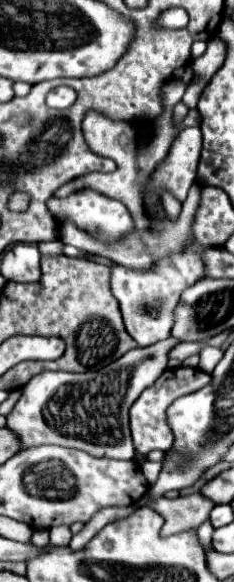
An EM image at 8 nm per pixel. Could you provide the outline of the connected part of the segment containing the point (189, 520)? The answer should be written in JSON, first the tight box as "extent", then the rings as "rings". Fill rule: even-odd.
{"extent":[147,493,215,537],"rings":[[[195,493],[189,497],[177,497],[177,499],[155,497],[147,501],[147,505],[155,507],[155,511],[163,515],[165,519],[165,525],[161,529],[163,537],[175,535],[187,529],[197,529],[209,517],[209,511],[215,507],[215,503],[201,493]]]}

